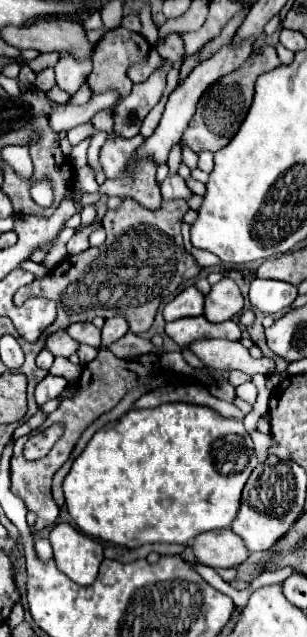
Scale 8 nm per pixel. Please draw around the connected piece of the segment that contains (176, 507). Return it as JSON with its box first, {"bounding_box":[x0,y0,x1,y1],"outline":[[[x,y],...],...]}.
{"bounding_box":[63,402,257,548],"outline":[[[171,402],[171,404],[161,404],[161,406],[153,408],[153,410],[129,410],[111,428],[97,430],[93,434],[93,438],[87,442],[85,450],[73,462],[69,474],[65,476],[63,492],[65,492],[65,500],[67,500],[67,508],[69,508],[71,518],[75,520],[75,524],[85,534],[89,534],[93,538],[101,538],[105,542],[113,542],[113,544],[127,546],[127,548],[139,548],[143,544],[155,544],[155,542],[187,544],[189,540],[193,540],[201,532],[231,526],[231,522],[233,522],[233,518],[235,518],[235,514],[239,510],[241,490],[243,490],[243,486],[245,486],[245,482],[247,482],[247,478],[249,478],[249,474],[251,474],[251,470],[255,466],[257,466],[257,456],[253,452],[253,440],[251,440],[249,432],[245,430],[245,426],[243,426],[243,422],[239,418],[225,418],[225,416],[217,414],[215,410],[211,410],[207,406]]]}

